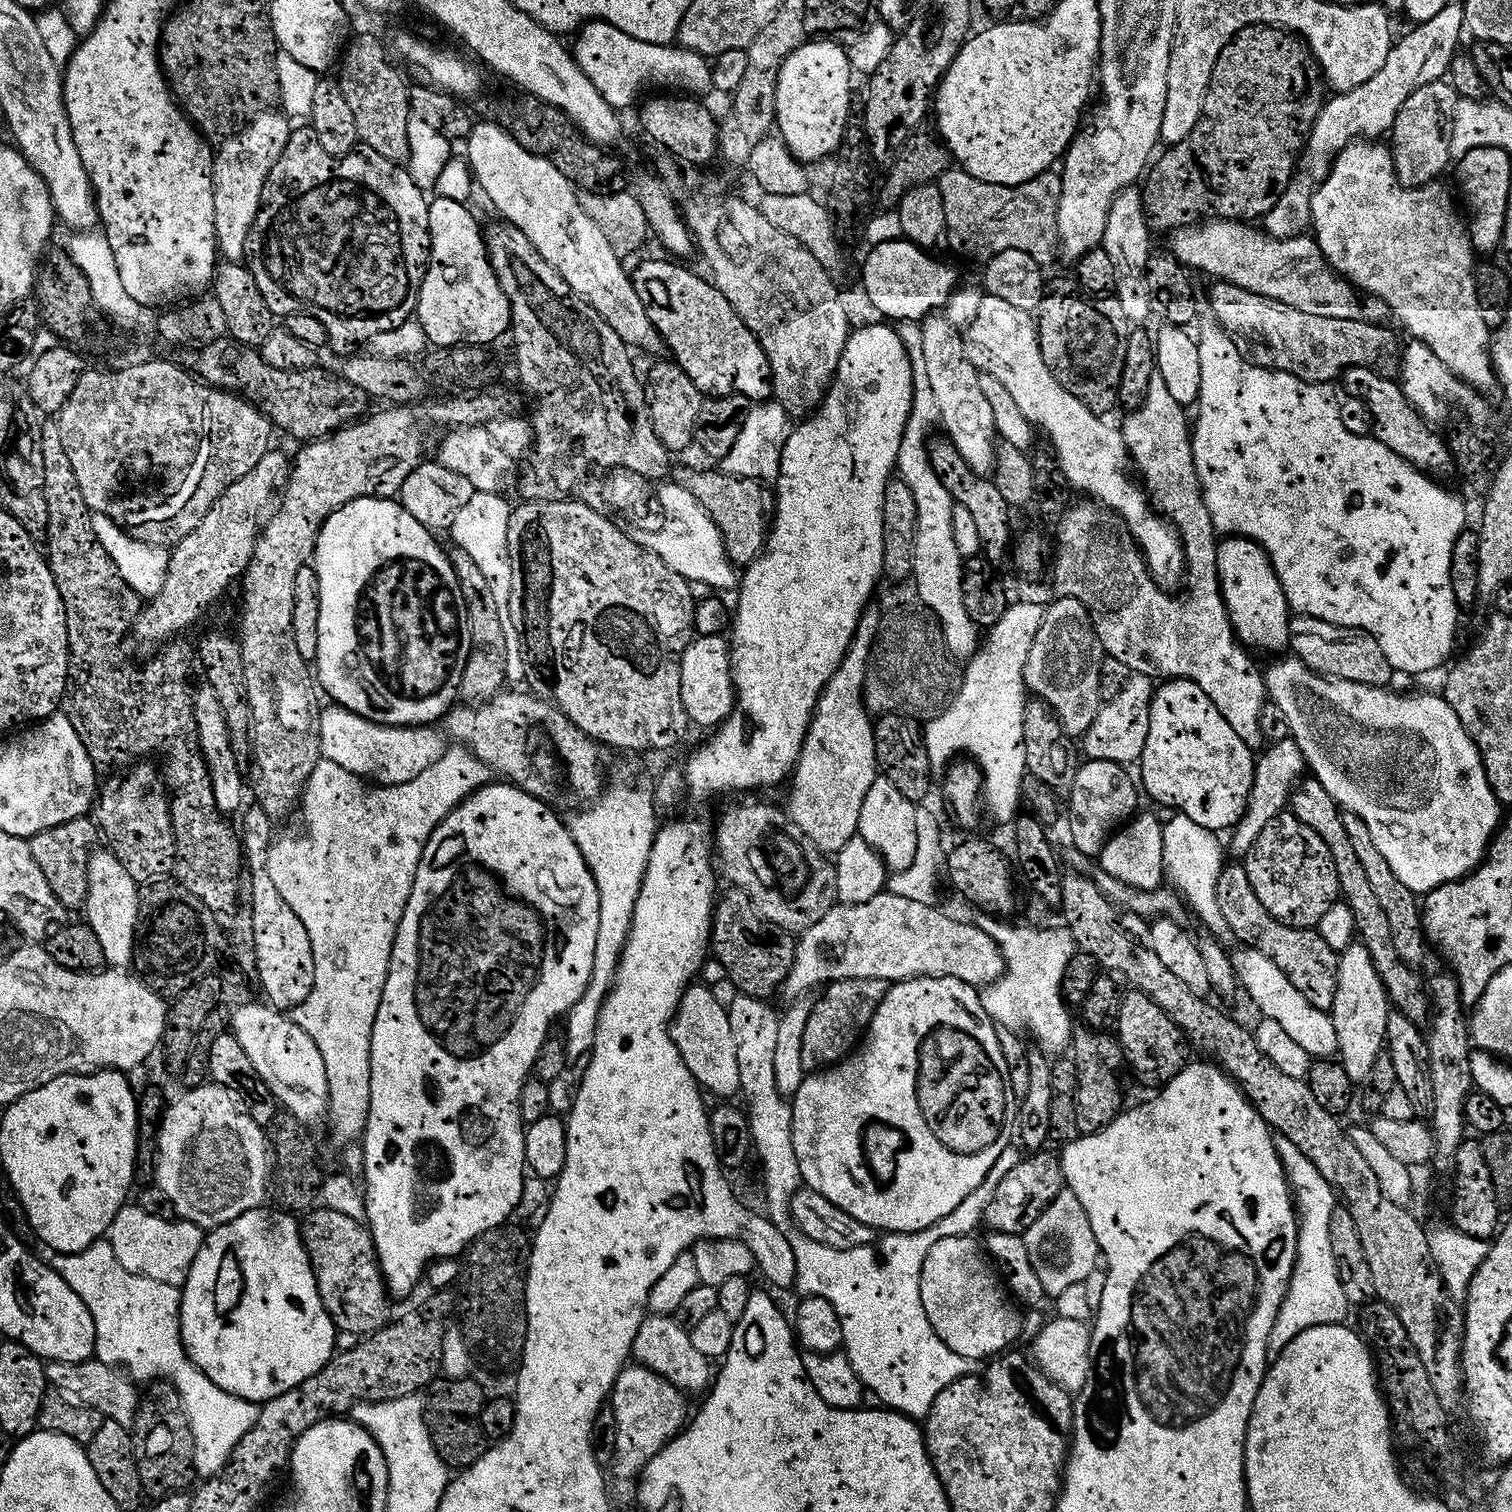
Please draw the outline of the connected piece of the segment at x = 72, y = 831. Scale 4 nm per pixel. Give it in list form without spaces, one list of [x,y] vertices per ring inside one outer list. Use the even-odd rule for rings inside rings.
[[[87,815],[62,822],[53,828],[42,830],[28,840],[30,854],[34,854],[34,862],[38,862],[38,870],[42,870],[42,878],[50,882],[50,890],[54,898],[65,910],[83,909],[84,899],[88,893],[88,857],[94,851],[97,829]]]

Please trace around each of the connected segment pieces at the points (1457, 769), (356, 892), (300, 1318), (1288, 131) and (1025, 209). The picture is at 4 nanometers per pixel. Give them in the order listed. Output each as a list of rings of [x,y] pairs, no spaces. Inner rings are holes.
[[[1288,654],[1281,664],[1272,664],[1263,669],[1264,685],[1268,687],[1268,700],[1276,703],[1275,711],[1284,716],[1288,723],[1291,739],[1296,741],[1300,752],[1304,755],[1307,769],[1321,786],[1334,798],[1345,812],[1358,814],[1366,822],[1366,830],[1370,830],[1370,838],[1374,838],[1374,846],[1386,858],[1386,866],[1394,870],[1394,874],[1412,892],[1426,894],[1430,889],[1452,880],[1460,880],[1468,875],[1477,864],[1485,859],[1492,843],[1493,836],[1501,827],[1500,808],[1502,802],[1494,794],[1484,769],[1484,759],[1480,756],[1480,747],[1476,745],[1466,726],[1454,714],[1454,710],[1444,701],[1443,695],[1436,696],[1399,696],[1396,692],[1387,692],[1384,686],[1359,684],[1349,680],[1333,680],[1330,676],[1321,676],[1319,672],[1310,671],[1295,655]]]
[[[464,746],[445,747],[441,754],[430,766],[426,766],[422,771],[417,772],[414,778],[410,778],[401,784],[380,784],[377,786],[372,782],[365,782],[361,777],[355,776],[350,770],[338,766],[338,762],[330,762],[321,758],[314,766],[307,784],[302,793],[302,803],[299,805],[298,813],[304,819],[304,836],[296,840],[296,845],[292,848],[292,840],[284,836],[280,841],[277,839],[271,845],[268,852],[268,868],[271,881],[278,888],[282,898],[290,904],[290,909],[294,910],[298,918],[302,920],[302,925],[306,928],[310,936],[310,944],[313,946],[314,956],[314,984],[312,993],[300,1005],[291,1009],[290,1017],[302,1030],[306,1031],[310,1038],[317,1043],[318,1050],[321,1051],[322,1060],[325,1063],[326,1078],[329,1086],[328,1111],[326,1115],[327,1123],[332,1123],[332,1132],[340,1140],[352,1142],[364,1131],[364,1123],[368,1117],[368,1107],[370,1106],[370,1038],[372,1037],[372,1027],[374,1018],[378,1014],[378,1006],[382,998],[382,992],[386,986],[388,977],[388,967],[390,966],[390,954],[394,946],[396,931],[403,918],[406,904],[412,894],[416,871],[420,866],[420,859],[424,857],[424,843],[430,838],[430,834],[450,814],[453,808],[457,808],[462,801],[468,799],[473,792],[484,787],[493,779],[494,772],[491,767],[475,752]]]
[[[261,1206],[254,1210],[246,1210],[246,1214],[238,1214],[238,1218],[211,1229],[205,1235],[198,1254],[194,1254],[194,1262],[186,1274],[186,1282],[180,1288],[180,1337],[184,1343],[186,1354],[192,1359],[194,1366],[198,1366],[198,1370],[202,1370],[202,1374],[206,1374],[206,1378],[210,1378],[210,1382],[214,1382],[214,1386],[218,1386],[238,1398],[253,1402],[269,1400],[298,1386],[298,1382],[310,1378],[316,1372],[321,1372],[324,1365],[332,1359],[337,1351],[338,1329],[333,1324],[330,1314],[322,1306],[322,1298],[318,1294],[312,1263],[307,1250],[304,1249],[304,1240],[300,1236],[300,1224],[297,1217],[279,1207],[268,1207]]]
[[[1261,23],[1236,31],[1214,62],[1197,124],[1188,137],[1165,147],[1143,177],[1142,195],[1149,225],[1155,231],[1157,228],[1172,234],[1177,228],[1191,228],[1214,219],[1256,222],[1267,216],[1297,171],[1306,138],[1326,103],[1324,92],[1326,81],[1320,66],[1295,32]]]
[[[958,166],[944,171],[936,181],[946,212],[948,248],[958,254],[987,262],[1006,249],[1018,249],[1046,266],[1056,256],[1057,208],[1061,180],[1057,171],[1040,172],[1018,185],[988,183]]]

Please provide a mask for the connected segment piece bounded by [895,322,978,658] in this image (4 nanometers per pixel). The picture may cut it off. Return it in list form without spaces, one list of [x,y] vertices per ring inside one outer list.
[[[900,322],[895,325],[898,338],[902,338],[902,346],[906,346],[906,354],[910,358],[912,367],[912,405],[910,414],[906,418],[906,426],[902,430],[902,442],[898,442],[898,458],[896,468],[899,479],[905,482],[914,490],[914,506],[918,506],[918,518],[916,519],[916,545],[912,555],[912,576],[916,580],[916,592],[920,595],[919,603],[923,605],[929,613],[934,614],[938,621],[940,631],[944,633],[944,643],[948,645],[948,651],[953,657],[971,657],[978,647],[978,636],[976,640],[977,625],[972,623],[970,614],[966,614],[966,606],[962,606],[962,557],[958,546],[954,542],[954,530],[952,529],[952,506],[951,494],[942,486],[934,466],[928,461],[928,441],[932,428],[940,419],[938,402],[934,402],[934,389],[930,387],[930,377],[926,375],[926,358],[922,355],[922,330],[920,324],[916,322]]]

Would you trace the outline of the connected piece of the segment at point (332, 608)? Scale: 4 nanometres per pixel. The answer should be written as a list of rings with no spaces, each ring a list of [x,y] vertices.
[[[367,496],[351,500],[346,506],[334,510],[324,519],[322,530],[316,539],[314,567],[318,574],[320,605],[318,606],[318,650],[314,661],[314,676],[329,701],[335,702],[348,712],[372,720],[375,724],[393,726],[425,726],[431,720],[439,721],[457,703],[460,695],[462,674],[466,668],[472,647],[472,625],[470,623],[470,604],[460,586],[456,565],[452,557],[435,540],[433,529],[422,526],[414,514],[410,514],[395,499]]]

